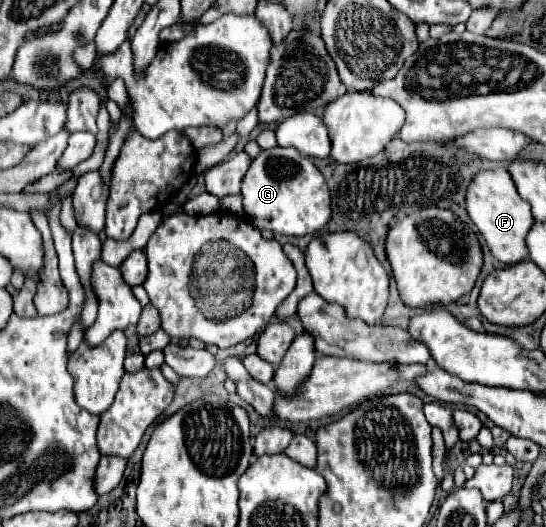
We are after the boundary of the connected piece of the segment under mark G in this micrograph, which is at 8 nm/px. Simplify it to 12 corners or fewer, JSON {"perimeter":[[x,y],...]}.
{"perimeter":[[295,148],[261,150],[241,182],[259,230],[319,232],[323,174]]}

